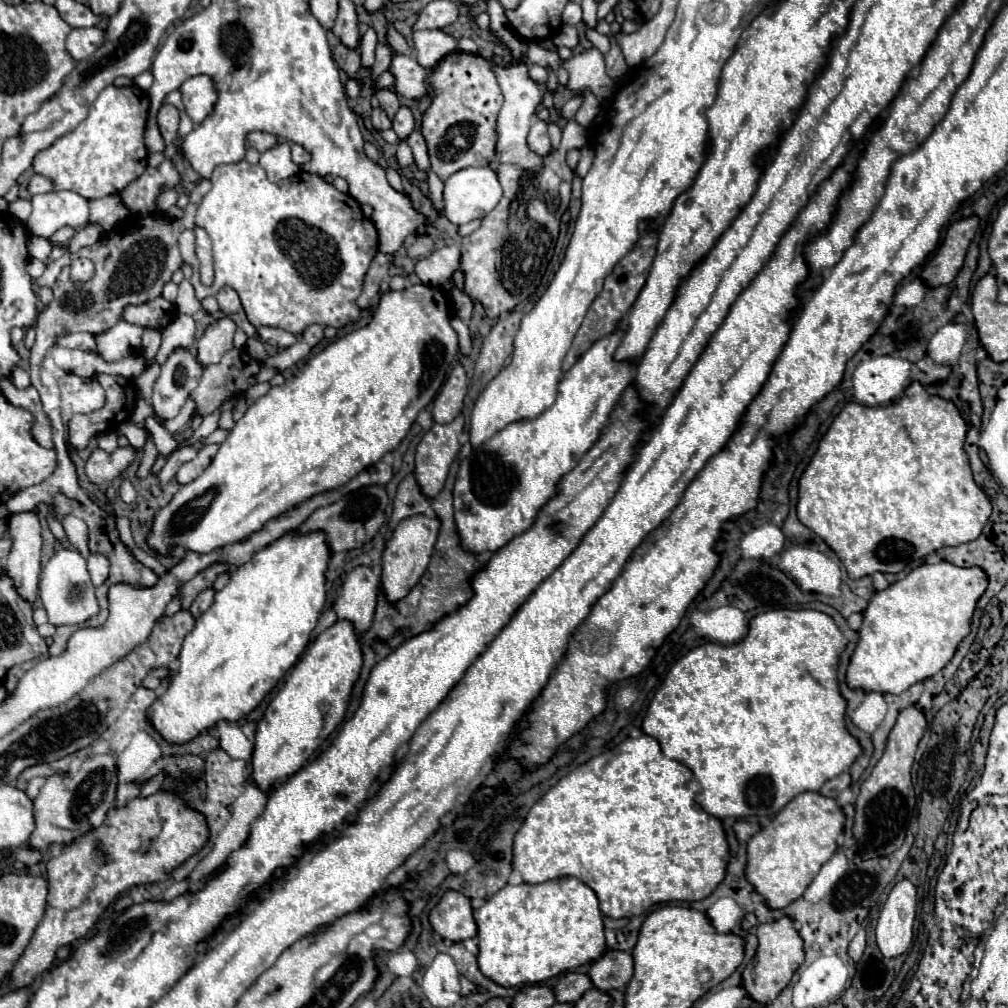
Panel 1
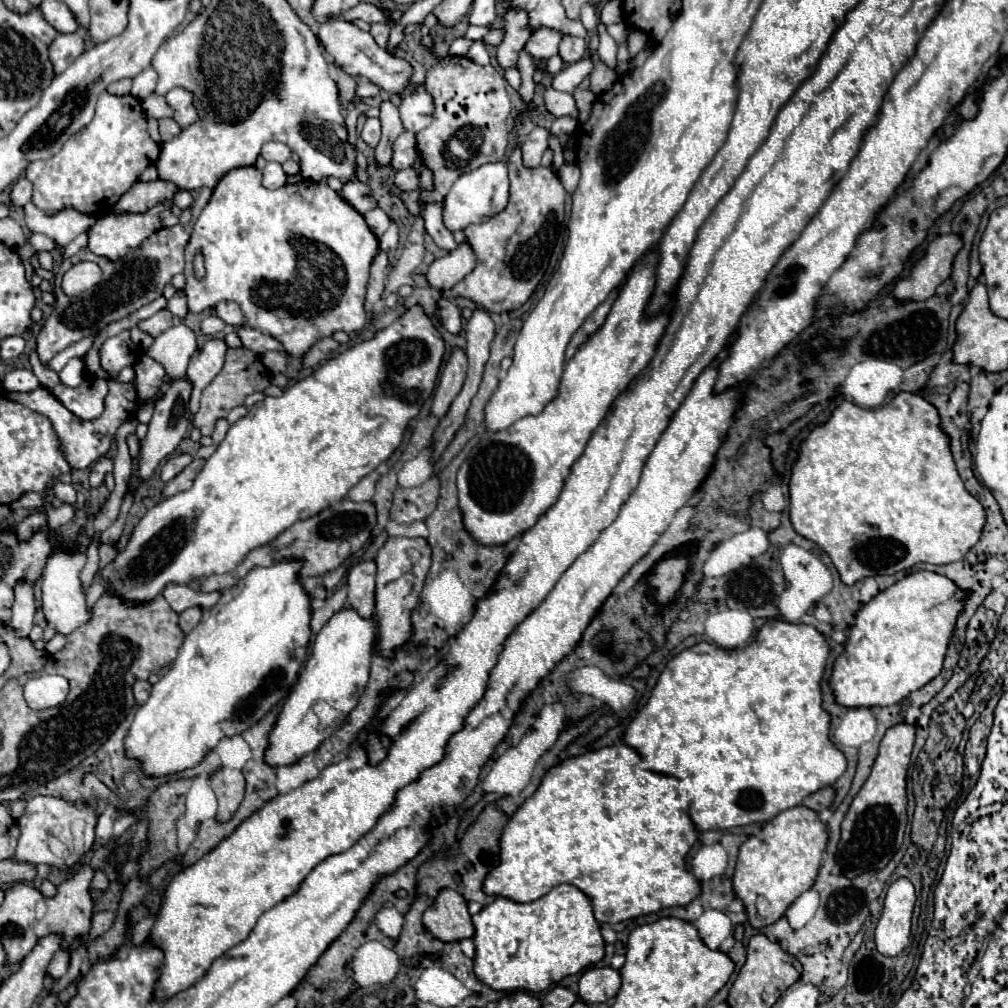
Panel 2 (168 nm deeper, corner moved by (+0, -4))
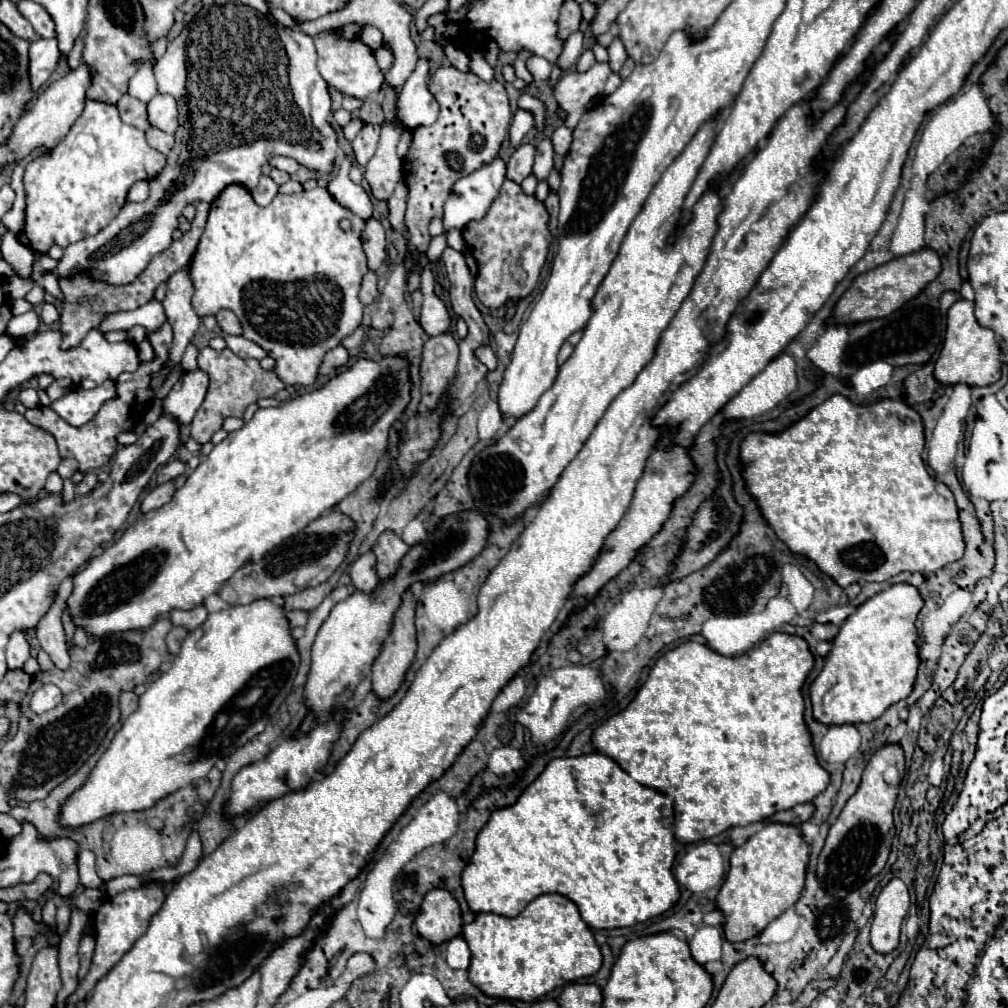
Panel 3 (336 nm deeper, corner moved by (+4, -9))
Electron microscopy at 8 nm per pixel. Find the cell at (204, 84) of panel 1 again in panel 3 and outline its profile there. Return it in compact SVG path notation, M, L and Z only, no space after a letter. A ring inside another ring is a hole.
M157 93L149 103L147 103L147 119L151 127L157 127L165 133L175 133L177 131L177 103L169 95Z

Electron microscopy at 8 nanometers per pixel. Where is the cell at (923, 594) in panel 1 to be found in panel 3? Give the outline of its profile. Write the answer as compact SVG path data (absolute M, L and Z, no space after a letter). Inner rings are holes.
M899 583L873 595L855 609L831 641L825 667L809 685L815 721L823 725L869 723L913 691L919 669L915 619L921 607L923 599L917 589Z

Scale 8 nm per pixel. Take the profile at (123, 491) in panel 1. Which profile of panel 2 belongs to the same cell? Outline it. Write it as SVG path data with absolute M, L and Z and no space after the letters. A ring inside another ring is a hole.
M171 582L171 584L165 586L163 596L169 602L169 606L177 614L181 614L183 610L187 610L191 606L201 606L203 610L211 608L219 600L221 592L209 592L209 594L205 594L205 592L199 592L199 590L189 588L189 586L181 586L181 584L173 584Z

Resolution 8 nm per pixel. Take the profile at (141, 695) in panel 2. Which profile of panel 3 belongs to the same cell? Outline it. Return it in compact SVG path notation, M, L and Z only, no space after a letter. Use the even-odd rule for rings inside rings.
M129 691L129 693L121 693L121 697L119 697L119 711L121 711L121 719L125 719L125 717L129 717L135 709L137 709L137 695L133 693L133 691Z

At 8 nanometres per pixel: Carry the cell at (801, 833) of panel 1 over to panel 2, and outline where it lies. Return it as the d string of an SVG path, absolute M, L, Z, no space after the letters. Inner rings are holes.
M795 806L777 814L763 826L759 836L751 836L741 844L733 888L737 898L743 900L749 922L755 928L777 922L793 900L815 884L827 842L829 830L819 820L819 814L807 806Z

